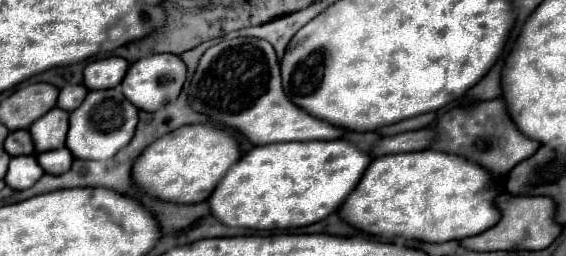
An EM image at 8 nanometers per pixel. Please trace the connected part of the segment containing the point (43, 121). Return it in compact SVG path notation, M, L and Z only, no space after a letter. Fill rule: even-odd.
M58 107L50 109L30 127L30 135L38 153L64 147L66 133L68 133L68 113Z

